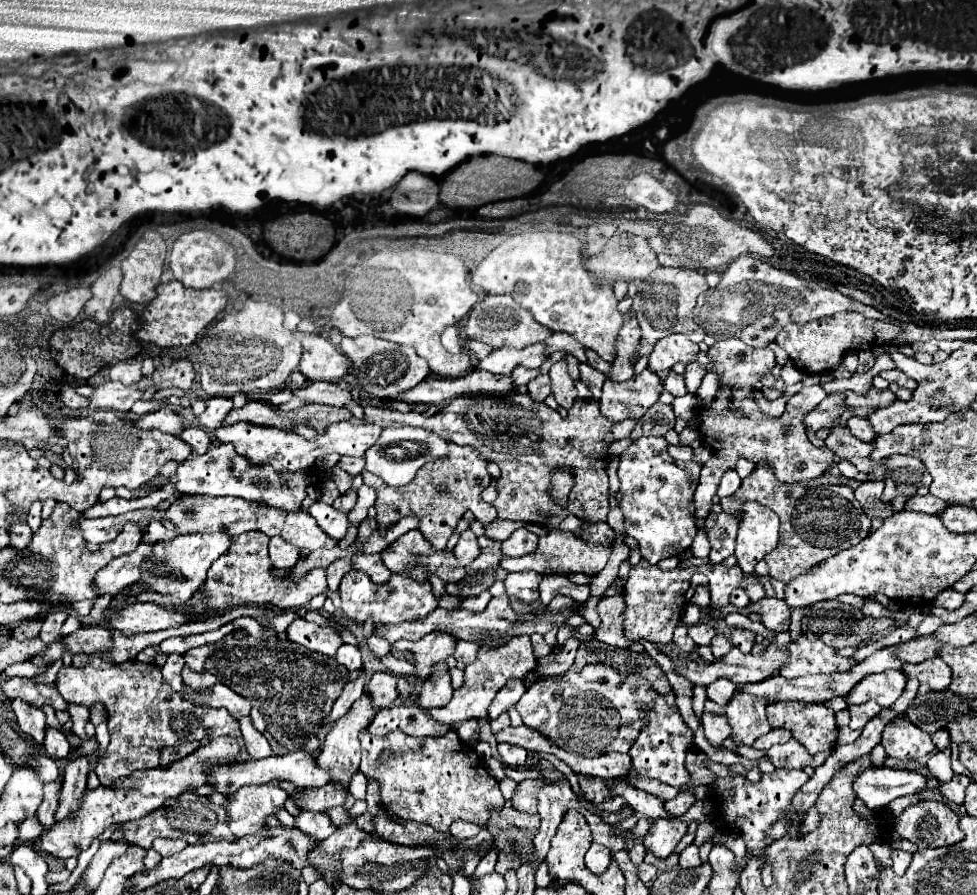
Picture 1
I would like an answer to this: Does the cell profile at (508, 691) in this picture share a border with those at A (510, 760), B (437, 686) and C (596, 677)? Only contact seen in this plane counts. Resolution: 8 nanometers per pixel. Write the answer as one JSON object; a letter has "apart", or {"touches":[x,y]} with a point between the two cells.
{"A":"apart","B":"apart","C":{"touches":[521,696]}}

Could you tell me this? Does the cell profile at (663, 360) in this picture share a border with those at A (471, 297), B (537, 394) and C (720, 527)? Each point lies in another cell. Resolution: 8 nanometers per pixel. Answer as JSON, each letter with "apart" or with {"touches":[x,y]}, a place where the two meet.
{"A":"apart","B":"apart","C":"apart"}

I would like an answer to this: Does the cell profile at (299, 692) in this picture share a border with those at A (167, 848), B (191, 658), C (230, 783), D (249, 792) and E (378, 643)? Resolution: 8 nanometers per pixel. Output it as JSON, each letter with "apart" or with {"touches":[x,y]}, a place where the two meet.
{"A":"apart","B":{"touches":[211,654]},"C":{"touches":[304,750]},"D":"apart","E":"apart"}

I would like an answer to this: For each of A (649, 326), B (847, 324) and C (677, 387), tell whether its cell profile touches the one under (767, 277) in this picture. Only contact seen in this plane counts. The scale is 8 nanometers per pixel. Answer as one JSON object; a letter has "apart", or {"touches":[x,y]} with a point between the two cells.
{"A":{"touches":[693,314]},"B":{"touches":[825,316]},"C":"apart"}

